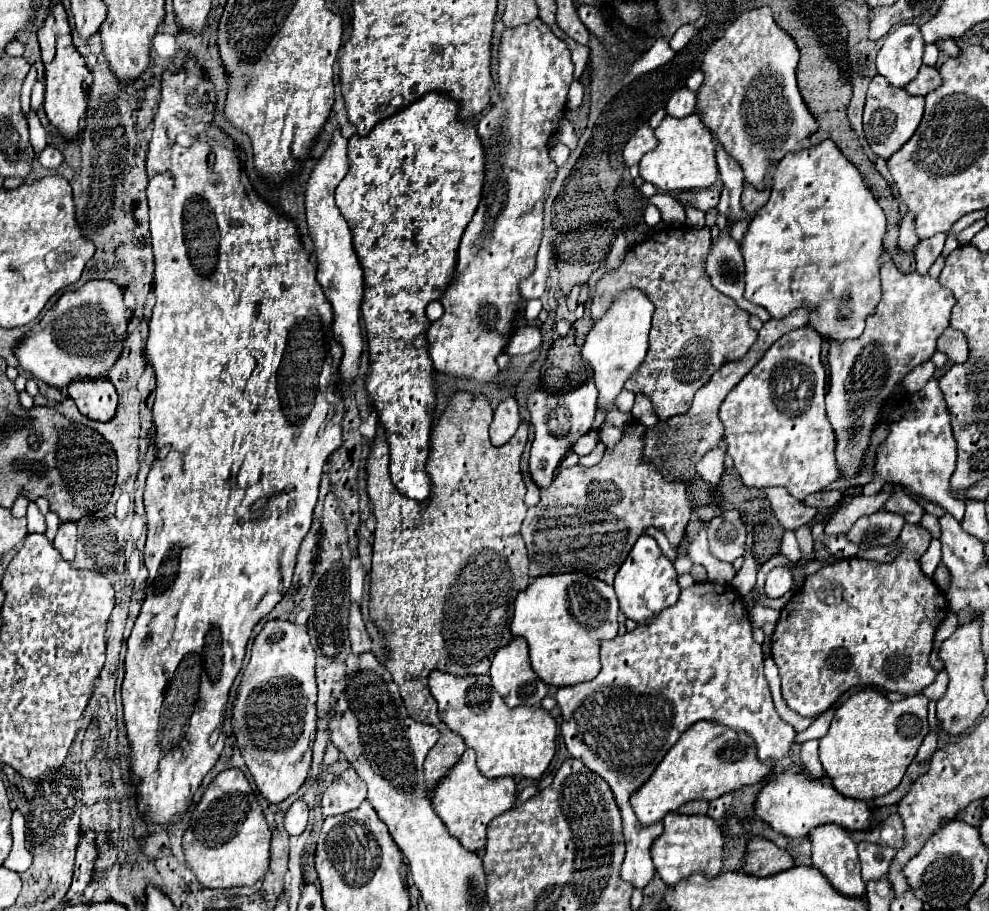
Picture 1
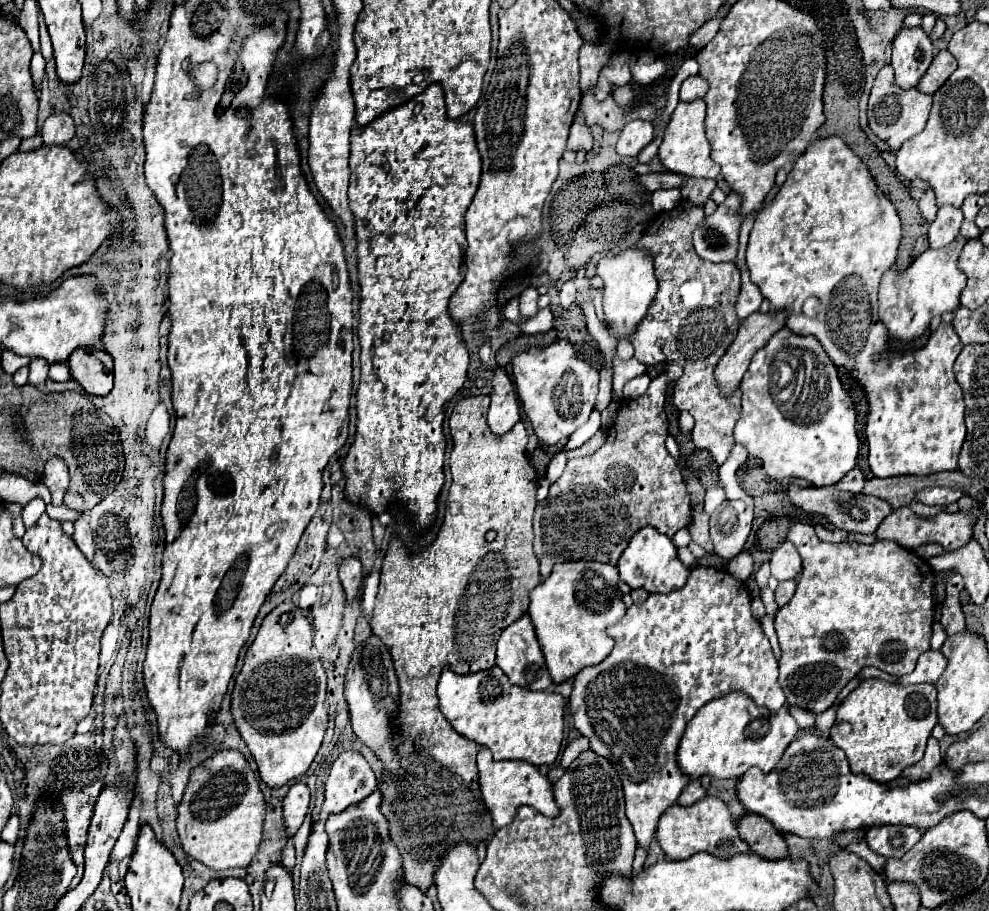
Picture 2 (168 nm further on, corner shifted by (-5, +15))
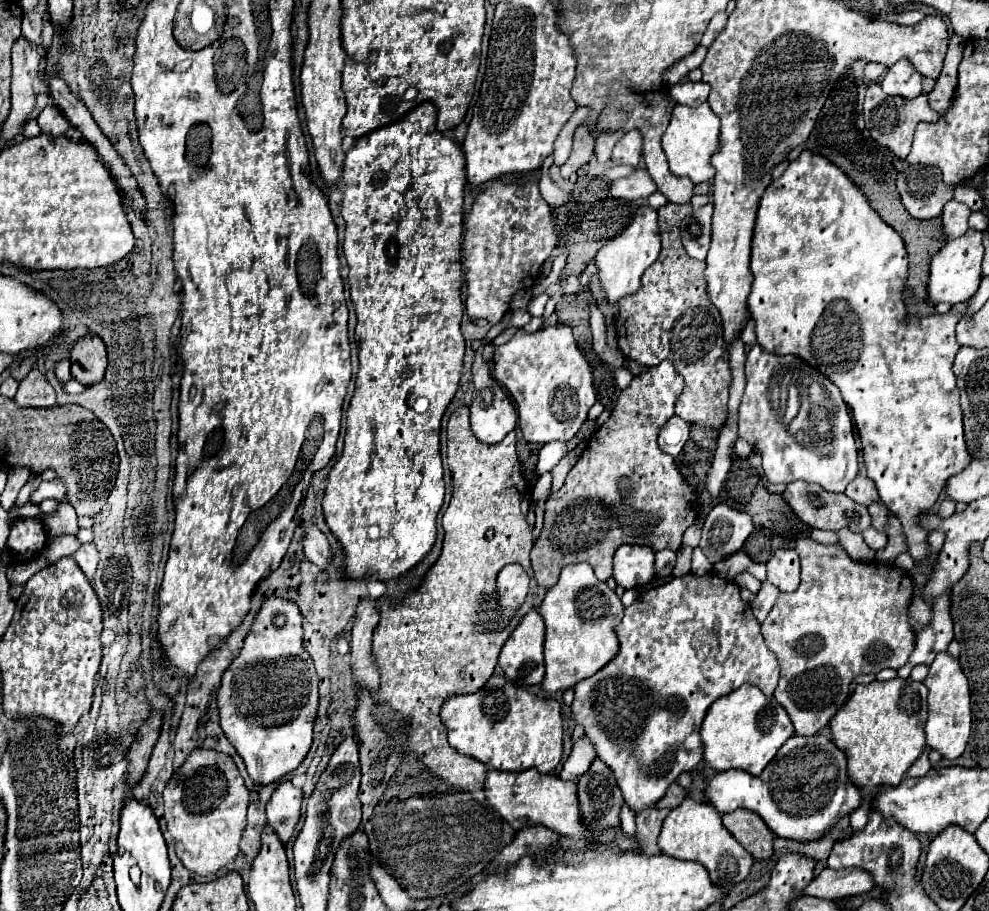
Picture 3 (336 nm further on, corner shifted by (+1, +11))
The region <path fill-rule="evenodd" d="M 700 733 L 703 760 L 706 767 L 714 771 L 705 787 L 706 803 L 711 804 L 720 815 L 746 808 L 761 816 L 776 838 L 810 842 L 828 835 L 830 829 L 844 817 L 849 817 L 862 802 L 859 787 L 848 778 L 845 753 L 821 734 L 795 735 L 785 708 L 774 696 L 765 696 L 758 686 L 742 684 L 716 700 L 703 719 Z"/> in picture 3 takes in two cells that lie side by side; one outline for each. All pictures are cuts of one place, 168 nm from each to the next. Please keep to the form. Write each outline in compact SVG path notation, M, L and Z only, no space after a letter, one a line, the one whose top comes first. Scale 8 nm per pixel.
M746 683L709 707L700 733L706 767L717 772L741 769L760 776L795 730L788 712L774 696L767 697L758 686Z
M818 733L813 736L794 735L783 744L780 751L777 751L760 776L750 775L741 769L714 771L714 776L707 781L705 787L706 803L711 804L720 815L746 808L761 816L776 838L810 842L828 835L830 829L836 827L844 817L849 817L862 802L859 787L848 778L846 769L847 757L832 740Z

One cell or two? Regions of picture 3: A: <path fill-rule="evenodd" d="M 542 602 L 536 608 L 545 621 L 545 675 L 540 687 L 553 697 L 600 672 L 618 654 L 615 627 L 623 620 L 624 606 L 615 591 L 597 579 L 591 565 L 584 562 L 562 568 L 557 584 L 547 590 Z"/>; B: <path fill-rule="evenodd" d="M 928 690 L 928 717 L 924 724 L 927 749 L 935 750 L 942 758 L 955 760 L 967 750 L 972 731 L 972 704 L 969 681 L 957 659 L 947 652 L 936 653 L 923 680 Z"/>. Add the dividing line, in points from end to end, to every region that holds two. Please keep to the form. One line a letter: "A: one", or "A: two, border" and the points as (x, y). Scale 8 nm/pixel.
A: one
B: one

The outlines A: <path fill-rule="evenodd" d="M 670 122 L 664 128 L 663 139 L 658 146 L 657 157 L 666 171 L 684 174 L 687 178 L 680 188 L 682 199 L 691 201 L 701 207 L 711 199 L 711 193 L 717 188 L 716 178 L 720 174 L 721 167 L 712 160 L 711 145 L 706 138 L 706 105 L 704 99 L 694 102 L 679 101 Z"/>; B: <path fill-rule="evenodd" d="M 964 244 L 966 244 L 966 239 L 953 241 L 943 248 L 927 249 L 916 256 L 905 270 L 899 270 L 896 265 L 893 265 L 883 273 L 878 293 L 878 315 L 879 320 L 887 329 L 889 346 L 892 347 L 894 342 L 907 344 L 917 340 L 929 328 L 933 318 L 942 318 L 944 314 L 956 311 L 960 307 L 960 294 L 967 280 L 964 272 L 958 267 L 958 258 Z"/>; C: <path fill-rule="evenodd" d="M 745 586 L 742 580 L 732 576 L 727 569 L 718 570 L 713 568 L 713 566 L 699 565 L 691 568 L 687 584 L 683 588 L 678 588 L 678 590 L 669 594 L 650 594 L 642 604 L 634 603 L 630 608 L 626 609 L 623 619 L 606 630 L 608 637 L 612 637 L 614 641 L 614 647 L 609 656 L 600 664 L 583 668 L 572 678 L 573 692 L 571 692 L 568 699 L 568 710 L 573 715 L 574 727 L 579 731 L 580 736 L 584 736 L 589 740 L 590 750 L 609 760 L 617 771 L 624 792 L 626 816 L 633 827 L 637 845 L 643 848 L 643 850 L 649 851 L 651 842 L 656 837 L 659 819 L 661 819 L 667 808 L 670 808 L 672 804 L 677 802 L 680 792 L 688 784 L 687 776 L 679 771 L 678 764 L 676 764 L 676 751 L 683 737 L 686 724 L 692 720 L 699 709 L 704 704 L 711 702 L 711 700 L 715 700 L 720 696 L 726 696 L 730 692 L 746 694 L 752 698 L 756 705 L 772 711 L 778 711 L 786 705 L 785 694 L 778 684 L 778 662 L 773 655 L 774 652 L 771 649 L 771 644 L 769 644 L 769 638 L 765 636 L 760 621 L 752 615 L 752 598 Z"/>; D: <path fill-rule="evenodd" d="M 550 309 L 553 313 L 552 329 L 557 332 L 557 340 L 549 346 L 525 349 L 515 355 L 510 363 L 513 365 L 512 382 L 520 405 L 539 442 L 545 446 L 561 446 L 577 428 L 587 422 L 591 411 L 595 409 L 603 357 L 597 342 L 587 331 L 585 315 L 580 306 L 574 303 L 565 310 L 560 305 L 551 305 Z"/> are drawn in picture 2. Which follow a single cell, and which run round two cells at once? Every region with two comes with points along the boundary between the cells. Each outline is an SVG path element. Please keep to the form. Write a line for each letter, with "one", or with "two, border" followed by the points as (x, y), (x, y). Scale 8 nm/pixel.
A: two, border (687, 178), (708, 177), (714, 179)
B: one
C: one
D: two, border (556, 341), (558, 339), (567, 341), (577, 356), (599, 369)

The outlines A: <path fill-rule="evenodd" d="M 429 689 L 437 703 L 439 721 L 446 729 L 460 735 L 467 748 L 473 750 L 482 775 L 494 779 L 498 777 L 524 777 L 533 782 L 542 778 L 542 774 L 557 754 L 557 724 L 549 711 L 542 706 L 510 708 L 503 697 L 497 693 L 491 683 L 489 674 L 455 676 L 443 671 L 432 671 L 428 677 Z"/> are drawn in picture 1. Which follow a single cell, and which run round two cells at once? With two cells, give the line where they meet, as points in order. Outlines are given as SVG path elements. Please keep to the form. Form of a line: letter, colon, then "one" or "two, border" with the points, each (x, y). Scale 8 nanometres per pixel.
A: one

